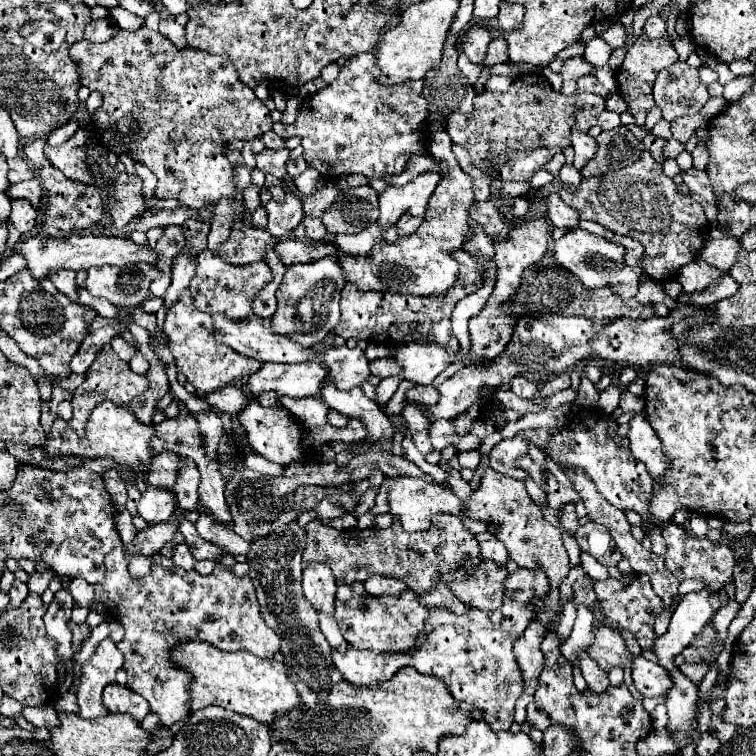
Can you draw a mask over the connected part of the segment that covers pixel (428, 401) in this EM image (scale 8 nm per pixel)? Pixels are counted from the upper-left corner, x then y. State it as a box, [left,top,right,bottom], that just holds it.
[406,385,438,407]

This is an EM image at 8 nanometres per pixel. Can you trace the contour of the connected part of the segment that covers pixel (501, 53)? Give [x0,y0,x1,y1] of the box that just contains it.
[482,37,508,65]

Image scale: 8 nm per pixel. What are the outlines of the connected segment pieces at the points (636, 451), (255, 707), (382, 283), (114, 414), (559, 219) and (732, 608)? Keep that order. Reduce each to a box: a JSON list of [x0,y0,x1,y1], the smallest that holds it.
[[626,413,668,479],[172,639,300,725],[274,125,474,295],[42,401,154,469],[546,193,579,229],[712,599,738,659]]

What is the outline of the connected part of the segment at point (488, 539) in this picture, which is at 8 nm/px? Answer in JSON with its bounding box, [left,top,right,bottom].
[476,531,508,565]

